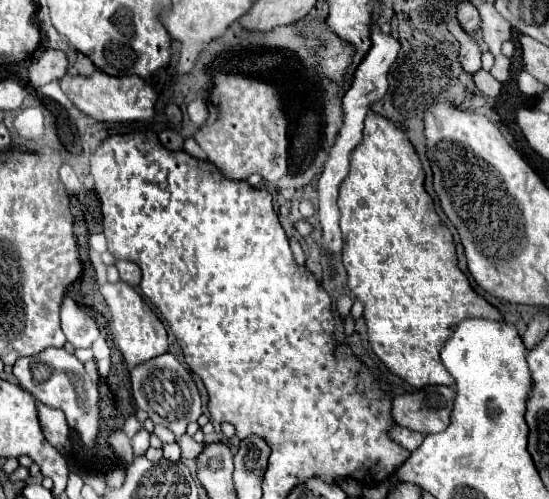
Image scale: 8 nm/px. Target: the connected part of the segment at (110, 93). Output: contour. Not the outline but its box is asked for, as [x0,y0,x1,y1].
[60,70,158,122]

